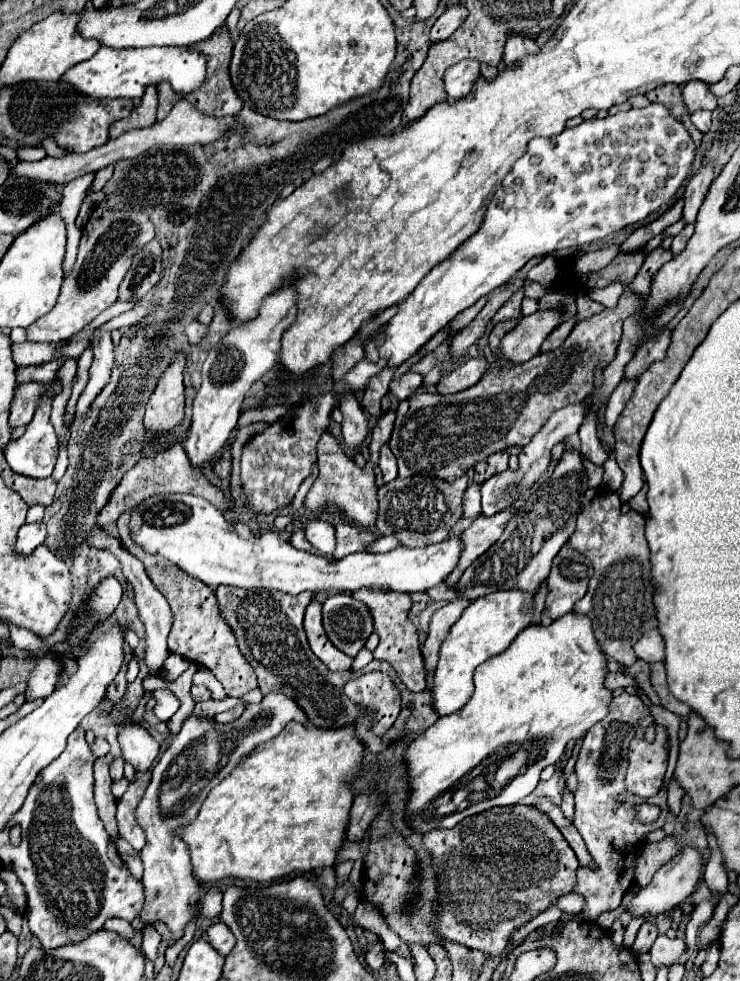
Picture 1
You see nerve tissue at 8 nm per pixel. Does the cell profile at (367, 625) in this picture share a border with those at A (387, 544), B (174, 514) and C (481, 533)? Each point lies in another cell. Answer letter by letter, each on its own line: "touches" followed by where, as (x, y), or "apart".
A: apart
B: touches (338, 592)
C: apart

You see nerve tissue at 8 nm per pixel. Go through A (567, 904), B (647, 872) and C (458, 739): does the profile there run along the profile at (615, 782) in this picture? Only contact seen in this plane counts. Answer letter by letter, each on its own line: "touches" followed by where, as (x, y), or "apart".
A: touches (583, 899)
B: touches (635, 860)
C: touches (600, 719)

